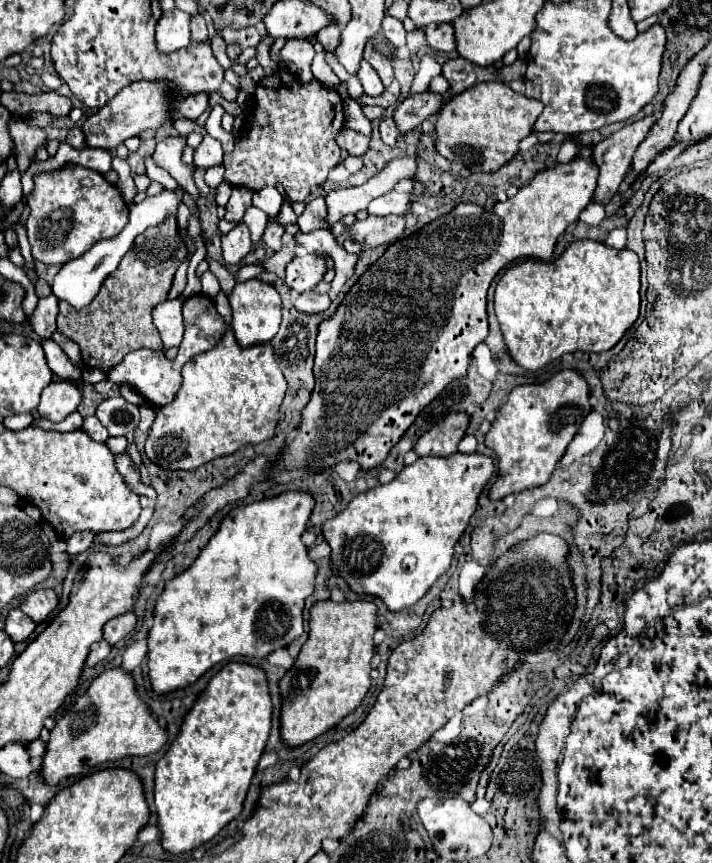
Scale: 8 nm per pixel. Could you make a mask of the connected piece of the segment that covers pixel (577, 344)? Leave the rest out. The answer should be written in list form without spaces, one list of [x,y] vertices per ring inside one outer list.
[[[574,240],[556,260],[524,260],[510,266],[496,286],[494,310],[512,358],[526,370],[540,370],[566,352],[606,352],[638,318],[640,260],[626,248],[616,250],[596,240]]]

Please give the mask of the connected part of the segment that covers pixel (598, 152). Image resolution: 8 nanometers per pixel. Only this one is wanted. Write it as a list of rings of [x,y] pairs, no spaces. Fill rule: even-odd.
[[[654,114],[646,116],[642,120],[626,124],[624,128],[620,128],[618,132],[614,132],[612,136],[594,146],[592,158],[600,168],[598,188],[594,192],[596,202],[606,202],[616,194],[618,186],[624,180],[624,174],[630,168],[636,148],[640,146],[640,142],[646,138],[654,124],[656,116]]]

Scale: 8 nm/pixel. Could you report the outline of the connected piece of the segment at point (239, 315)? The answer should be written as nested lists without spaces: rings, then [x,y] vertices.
[[[260,280],[238,282],[228,300],[232,306],[232,330],[242,348],[270,342],[278,334],[282,320],[282,306],[280,306],[280,294],[274,290],[274,286]]]

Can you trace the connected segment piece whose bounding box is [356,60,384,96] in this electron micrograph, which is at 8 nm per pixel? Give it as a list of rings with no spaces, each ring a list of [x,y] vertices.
[[[366,60],[360,62],[360,68],[358,68],[358,74],[356,74],[356,76],[358,76],[358,80],[362,82],[364,92],[366,92],[368,96],[380,96],[380,94],[384,92],[384,86],[382,86],[376,70],[374,70]]]

